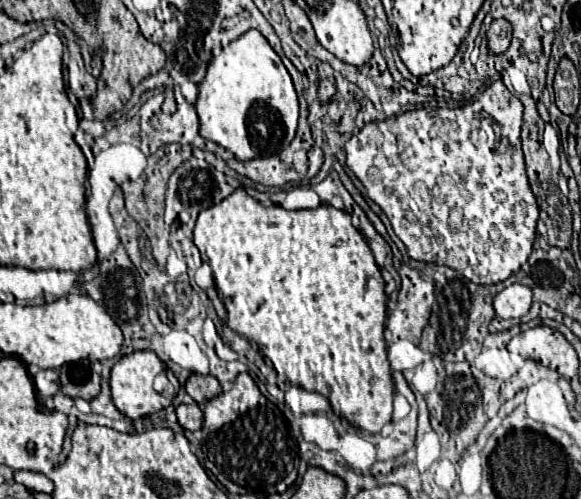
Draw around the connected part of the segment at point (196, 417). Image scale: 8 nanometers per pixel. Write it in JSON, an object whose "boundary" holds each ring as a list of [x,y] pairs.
{"boundary":[[[197,403],[179,405],[179,407],[177,407],[177,419],[179,419],[179,423],[181,423],[183,429],[197,431],[197,429],[201,429],[201,425],[203,425],[203,411],[199,409]]]}

